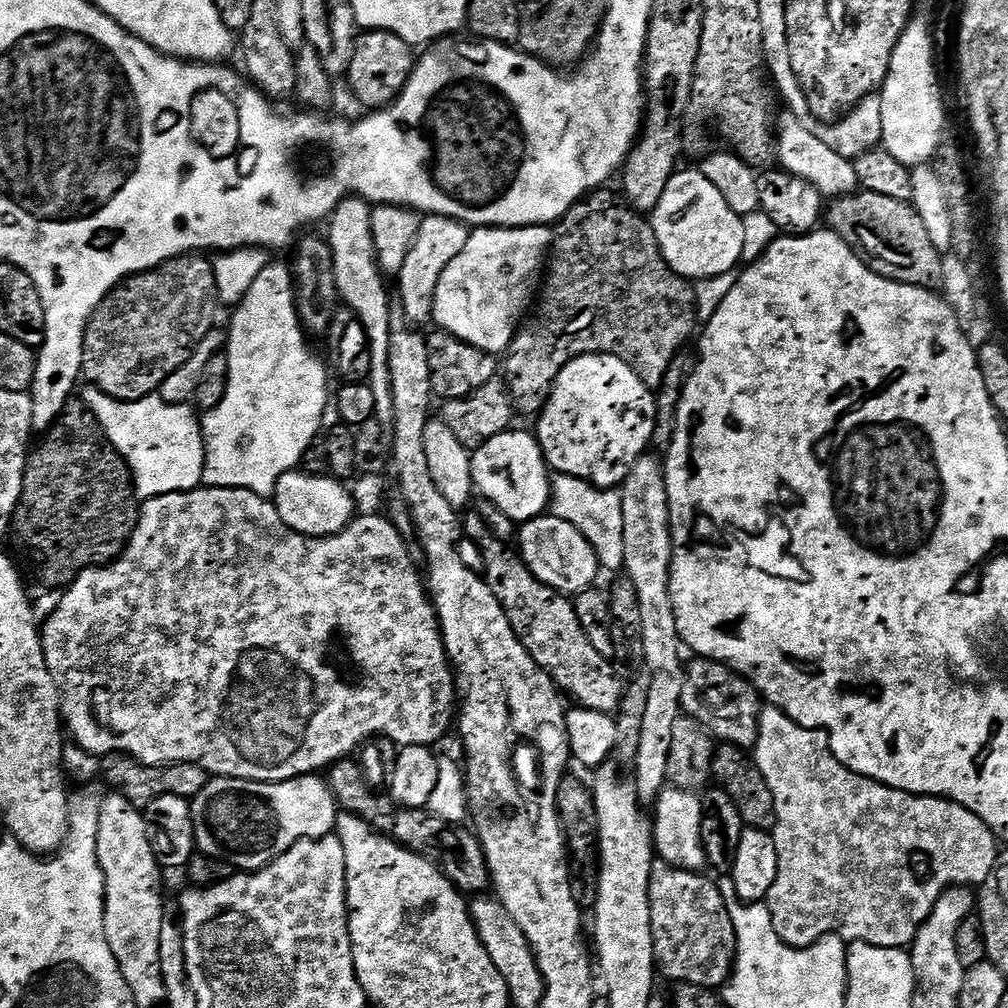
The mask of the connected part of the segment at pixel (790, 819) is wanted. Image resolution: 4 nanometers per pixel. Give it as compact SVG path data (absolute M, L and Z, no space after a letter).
M768 706L761 711L760 734L756 739L754 759L758 770L762 770L762 778L766 778L766 786L770 786L770 794L774 794L776 807L776 825L772 827L770 835L774 842L774 850L778 850L778 878L774 878L774 886L768 891L766 903L778 938L782 938L782 942L786 942L792 948L809 948L823 936L841 936L845 942L857 940L870 946L907 949L915 942L918 930L930 918L934 906L944 892L955 887L968 888L973 886L972 884L983 886L996 869L998 841L990 826L986 826L986 822L982 822L978 814L955 804L953 800L945 800L943 796L915 796L880 784L842 766L842 762L834 758L825 733L814 728L804 728L791 720L780 708Z

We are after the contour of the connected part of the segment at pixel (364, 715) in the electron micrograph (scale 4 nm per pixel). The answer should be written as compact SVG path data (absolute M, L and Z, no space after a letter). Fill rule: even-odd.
M201 486L192 488L189 492L162 494L158 498L150 498L143 501L140 505L140 521L137 522L134 534L124 547L124 553L116 557L111 564L106 564L99 568L86 569L73 584L68 585L66 591L61 595L65 596L57 602L56 609L48 616L48 621L43 621L42 624L40 641L44 651L44 661L48 667L50 678L54 678L56 693L60 695L62 720L70 736L70 731L72 731L71 739L82 750L99 758L107 756L109 752L122 752L142 764L154 764L157 766L162 764L200 764L213 777L229 776L235 780L253 780L263 784L280 784L284 780L296 780L299 776L311 776L321 770L327 770L337 760L351 757L369 738L378 738L374 736L389 736L396 743L396 746L414 746L415 744L436 746L436 743L447 734L448 727L451 724L453 727L454 709L458 704L458 689L454 673L448 662L448 655L444 649L444 636L440 632L440 621L436 619L436 608L432 605L425 577L422 575L421 569L420 572L416 569L416 564L412 561L411 554L408 553L408 544L404 540L407 540L405 533L399 532L396 529L396 525L384 514L376 516L357 515L352 523L346 525L338 534L333 536L303 536L294 530L290 530L290 526L286 526L286 522L282 522L275 503L271 499L241 488L209 488ZM336 635L340 635L344 639L344 644L348 647L348 652L352 655L352 660L356 663L357 670L360 671L360 681L357 684L340 684L339 674L328 665L328 643Z

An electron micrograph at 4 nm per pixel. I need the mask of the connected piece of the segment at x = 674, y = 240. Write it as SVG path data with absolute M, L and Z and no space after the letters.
M699 169L685 170L677 171L672 176L662 192L662 198L659 199L658 206L650 214L650 223L655 236L658 238L663 257L666 258L667 264L675 273L692 282L735 271L737 269L736 264L743 261L743 217L734 213L734 210L727 205L726 198L723 198L722 194L715 189L714 184L699 172Z

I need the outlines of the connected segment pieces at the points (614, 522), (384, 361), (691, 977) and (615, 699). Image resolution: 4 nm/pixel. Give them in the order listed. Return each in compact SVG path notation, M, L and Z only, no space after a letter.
M556 474L551 477L551 481L551 515L562 518L562 522L570 522L570 526L574 526L574 530L578 530L578 534L582 534L582 538L586 538L586 542L590 542L590 546L594 546L600 559L601 569L605 573L616 571L619 573L623 569L624 555L626 554L626 546L622 546L622 498L619 491L615 488L596 488L589 480L573 476Z
M349 198L343 200L332 211L327 221L326 239L334 258L334 276L340 291L340 300L362 322L370 346L370 374L367 383L374 390L375 419L388 426L394 414L394 398L390 386L390 318L394 304L388 301L388 288L384 285L385 275L376 263L374 234L372 233L373 205L366 200Z
M660 862L653 867L650 882L650 922L654 938L656 967L661 977L669 976L675 982L693 984L709 990L723 989L732 977L732 967L736 965L736 931L726 910L726 902L720 893L719 883L715 879L707 880L700 872L687 872L681 868Z
M475 514L465 515L462 532L467 539L469 536L476 543L480 560L484 563L484 580L490 586L494 598L498 598L514 634L522 642L522 646L526 646L538 667L552 677L552 683L561 693L569 697L572 695L579 707L615 713L624 696L625 681L616 677L616 672L612 669L613 661L598 654L590 638L586 638L586 633L582 631L582 622L578 622L575 603L563 592L556 592L538 578L534 578L532 571L524 565L519 551L505 541L494 538L482 517Z

